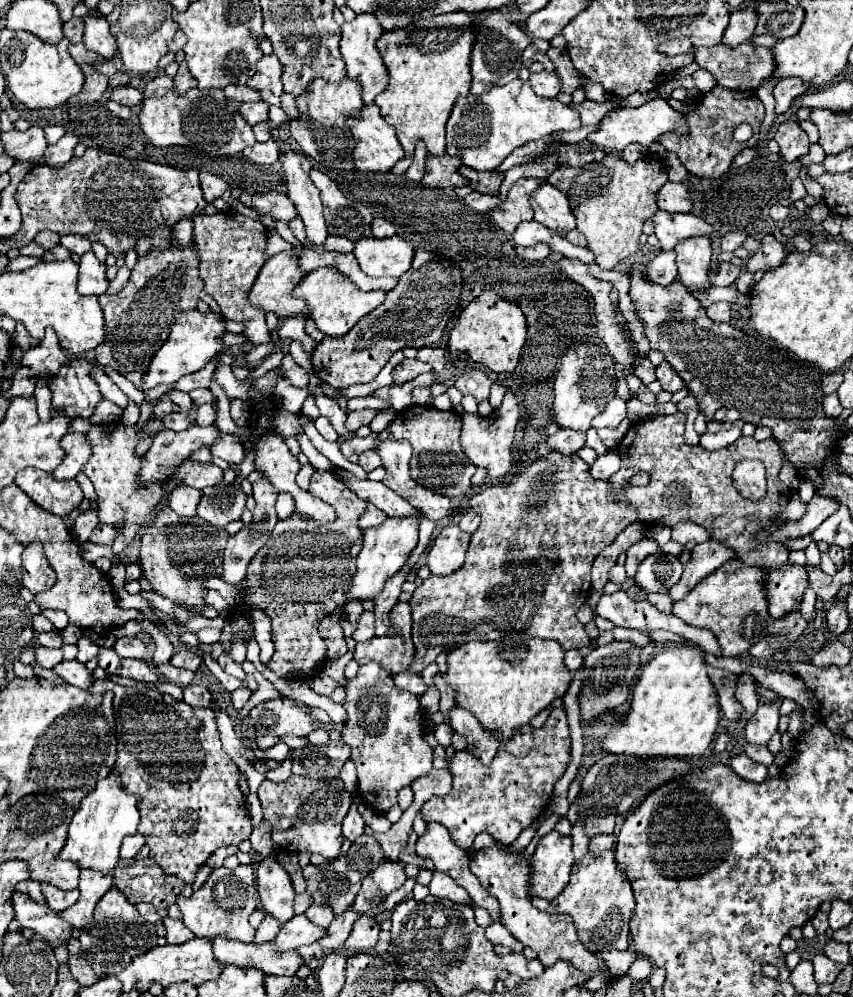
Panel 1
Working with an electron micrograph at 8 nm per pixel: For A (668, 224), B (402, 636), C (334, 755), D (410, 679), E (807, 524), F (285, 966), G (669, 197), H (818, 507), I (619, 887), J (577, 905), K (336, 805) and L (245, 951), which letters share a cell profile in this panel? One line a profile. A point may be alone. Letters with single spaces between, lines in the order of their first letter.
A
B
C
D
E H
F L
G
I J
K

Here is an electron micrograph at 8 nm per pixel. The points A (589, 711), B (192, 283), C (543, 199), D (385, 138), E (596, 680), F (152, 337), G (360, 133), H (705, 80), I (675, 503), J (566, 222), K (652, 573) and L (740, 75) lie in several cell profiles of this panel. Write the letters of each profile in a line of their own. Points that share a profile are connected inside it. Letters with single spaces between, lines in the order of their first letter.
A E
B F
C J
D G
H
I
K
L

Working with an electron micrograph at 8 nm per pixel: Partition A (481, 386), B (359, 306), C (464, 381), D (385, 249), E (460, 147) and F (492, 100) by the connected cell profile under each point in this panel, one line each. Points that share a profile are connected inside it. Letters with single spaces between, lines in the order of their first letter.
A C
B
D
E F

